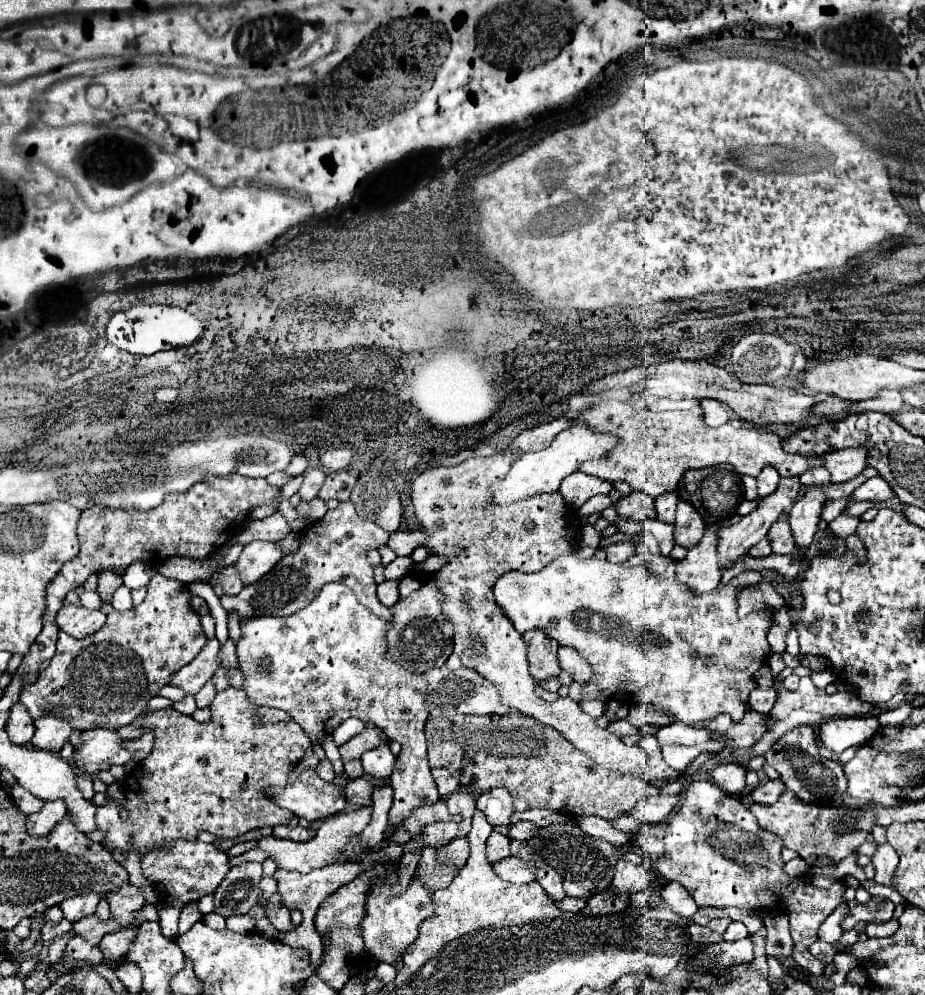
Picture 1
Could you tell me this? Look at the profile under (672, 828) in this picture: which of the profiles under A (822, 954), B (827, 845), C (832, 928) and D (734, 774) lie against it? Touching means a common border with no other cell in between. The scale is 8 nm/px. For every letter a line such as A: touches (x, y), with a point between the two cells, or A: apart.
A: touches (814, 956)
B: touches (757, 822)
C: touches (826, 920)
D: touches (722, 789)

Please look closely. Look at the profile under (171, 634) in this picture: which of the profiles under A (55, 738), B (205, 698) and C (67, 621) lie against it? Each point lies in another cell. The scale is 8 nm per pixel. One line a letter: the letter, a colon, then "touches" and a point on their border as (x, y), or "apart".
A: touches (56, 717)
B: apart
C: touches (86, 635)

